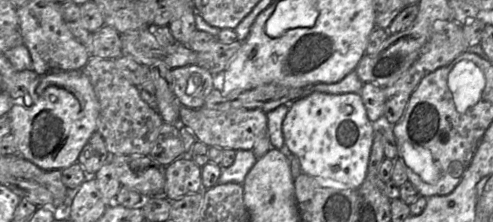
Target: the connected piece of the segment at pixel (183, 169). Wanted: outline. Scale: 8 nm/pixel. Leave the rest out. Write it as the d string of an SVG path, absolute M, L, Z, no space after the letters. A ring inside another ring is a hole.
M181 157L166 166L163 196L173 202L186 195L203 192L201 170L190 157Z

